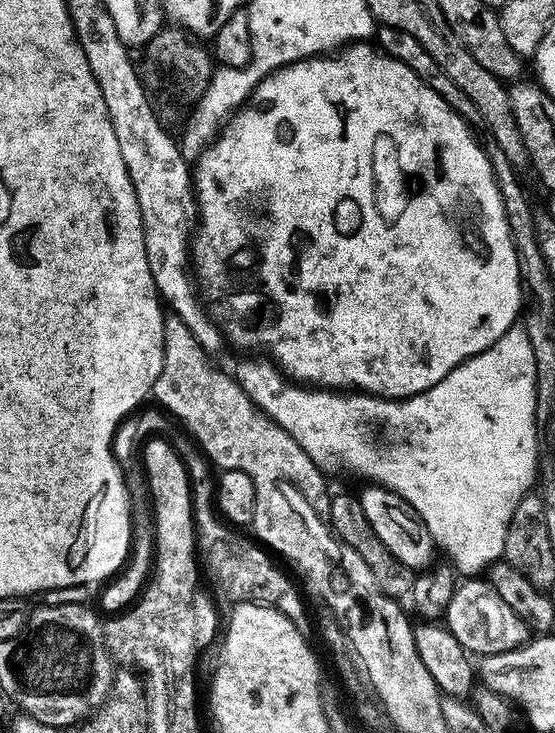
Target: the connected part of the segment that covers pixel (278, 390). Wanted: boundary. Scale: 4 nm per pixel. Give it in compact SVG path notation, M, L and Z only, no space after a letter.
M260 356L250 357L248 360L248 364L246 361L240 360L236 364L237 368L236 372L234 371L234 379L236 383L239 384L240 389L243 392L245 392L246 395L249 396L253 404L255 404L256 407L260 409L260 411L267 414L267 416L271 418L271 420L274 421L278 426L282 426L282 430L286 430L286 434L290 434L294 438L294 442L298 442L298 446L302 446L302 450L304 451L304 453L307 454L307 456L309 456L317 466L324 466L324 463L326 463L327 460L337 460L338 463L345 464L345 466L348 467L350 471L357 472L358 475L365 476L366 479L373 480L374 483L381 484L382 487L389 488L389 490L392 492L397 492L397 494L401 496L397 497L399 497L399 499L403 501L403 503L407 505L407 507L411 508L412 511L415 512L417 516L419 516L421 522L426 526L426 530L432 536L433 541L438 542L439 547L441 544L441 546L444 547L446 551L448 551L448 556L450 559L452 559L453 564L453 566L451 565L451 567L455 569L455 571L459 573L461 577L464 578L479 577L481 575L480 571L482 571L483 568L484 571L491 569L492 565L497 563L497 561L499 561L501 557L503 557L505 527L514 518L514 510L518 510L518 502L522 502L522 498L524 496L529 495L529 493L533 491L532 483L534 483L535 485L538 480L538 459L536 460L536 442L538 443L538 433L536 430L536 422L535 422L535 368L484 368L484 360L479 360L477 356L475 356L474 358L470 358L466 362L462 362L461 364L459 364L458 367L456 367L456 369L458 369L460 372L460 400L444 400L444 432L436 432L436 448L428 448L428 424L426 424L425 392L419 392L416 396L409 396L407 398L399 400L396 398L381 398L371 394L344 395L336 390L313 390L311 387L308 386L292 386L296 388L284 388L283 382L280 381L280 376L282 377L281 369L277 367L275 363L272 362L267 363L268 364L264 364L264 360Z

